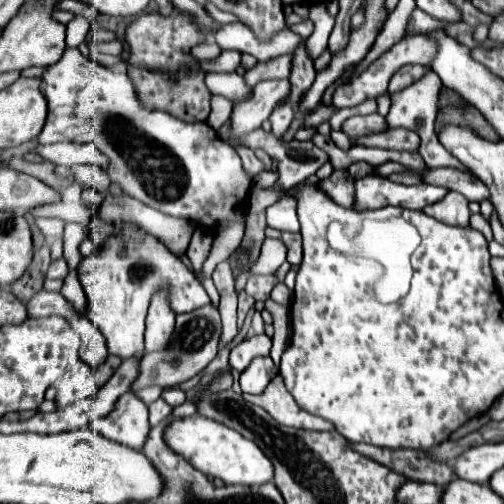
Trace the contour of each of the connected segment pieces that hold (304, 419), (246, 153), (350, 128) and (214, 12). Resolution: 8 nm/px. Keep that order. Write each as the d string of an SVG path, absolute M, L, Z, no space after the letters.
M279 375L275 377L275 381L271 381L271 385L265 389L265 393L261 393L259 397L243 395L243 399L253 405L263 407L281 425L295 427L295 429L307 429L307 431L331 431L333 429L333 425L329 421L303 411L295 403L293 395L285 389Z
M235 147L235 151L239 153L239 157L241 157L241 161L243 161L243 169L245 169L245 173L247 173L249 177L255 177L257 173L261 173L261 171L263 171L261 161L255 157L255 153L253 153L251 149Z
M379 113L367 115L367 117L351 117L351 121L347 121L347 123L343 125L343 131L345 131L351 139L367 137L367 135L373 135L373 133L383 133L383 131L387 131L387 129L389 129L387 119L381 117Z
M205 5L205 9L207 9L207 13L211 13L211 17L215 17L215 21L219 23L219 27L223 27L223 25L227 25L227 23L239 21L235 15L225 13L225 11L219 11L219 9L215 9L213 5Z

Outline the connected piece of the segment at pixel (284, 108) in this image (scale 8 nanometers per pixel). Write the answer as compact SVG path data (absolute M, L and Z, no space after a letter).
M288 101L275 106L269 120L272 125L272 132L277 138L283 137L291 122L294 120L295 113L295 109Z

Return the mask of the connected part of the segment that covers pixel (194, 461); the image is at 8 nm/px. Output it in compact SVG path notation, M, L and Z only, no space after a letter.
M203 415L171 421L171 425L167 425L165 441L195 469L207 477L221 479L225 485L263 485L273 481L273 463L253 441L235 433L235 429L229 429L223 423L211 421Z

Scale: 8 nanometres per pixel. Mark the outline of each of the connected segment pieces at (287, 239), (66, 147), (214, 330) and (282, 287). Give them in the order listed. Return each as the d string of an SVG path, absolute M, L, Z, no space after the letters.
M267 229L265 235L273 237L273 239L281 239L287 245L287 261L289 263L301 263L301 237L299 237L299 233Z
M55 143L55 145L39 145L35 149L41 157L55 165L77 165L77 163L91 163L103 167L103 155L91 143Z
M209 305L207 309L199 309L195 313L177 315L175 331L169 339L169 345L163 351L145 353L141 357L139 375L131 383L131 393L137 393L137 391L141 391L145 387L153 387L153 385L171 389L171 387L177 387L183 381L199 375L211 363L211 359L217 355L219 335L221 335L221 319L219 319L219 311L213 305Z
M281 282L275 285L270 297L277 303L287 305L291 302L292 294L293 292L287 288L284 282Z

